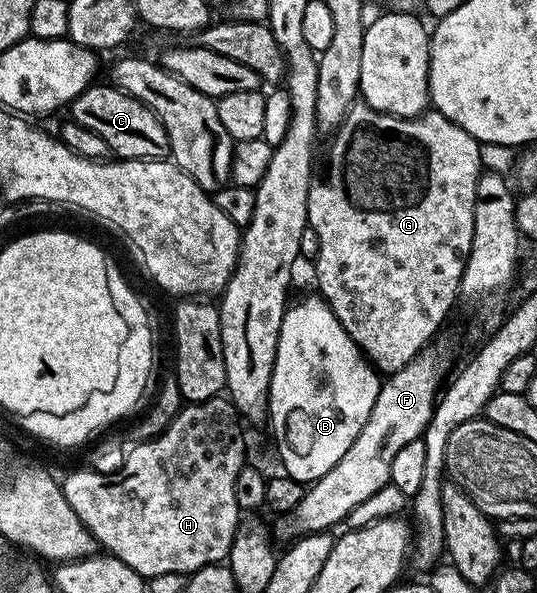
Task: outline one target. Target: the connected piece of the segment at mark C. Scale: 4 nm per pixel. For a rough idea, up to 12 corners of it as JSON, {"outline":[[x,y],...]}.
{"outline":[[94,85],[67,108],[114,156],[165,159],[157,114],[120,87]]}

